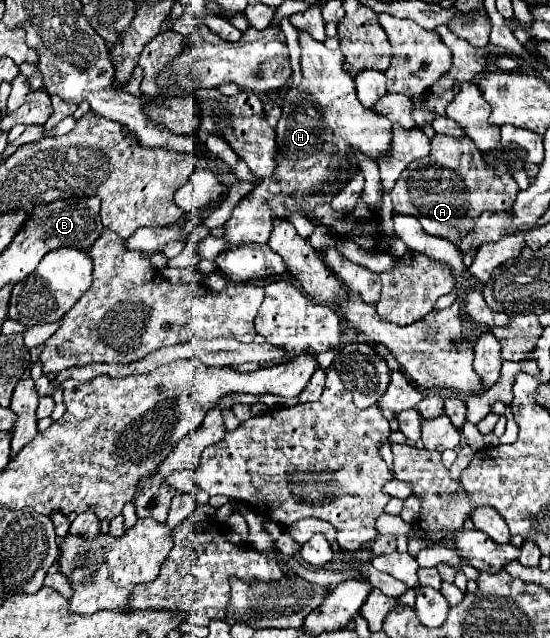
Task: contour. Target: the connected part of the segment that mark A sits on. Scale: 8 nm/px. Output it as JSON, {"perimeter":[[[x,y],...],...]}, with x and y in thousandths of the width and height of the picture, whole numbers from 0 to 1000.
{"perimeter":[[[791,210],[784,216],[780,245],[755,251],[725,276],[707,307],[722,335],[755,339],[784,370],[835,379],[860,361],[875,332],[925,329],[940,301],[944,295],[933,276],[896,276],[896,266],[878,254],[875,238],[853,223],[853,216]]]}

